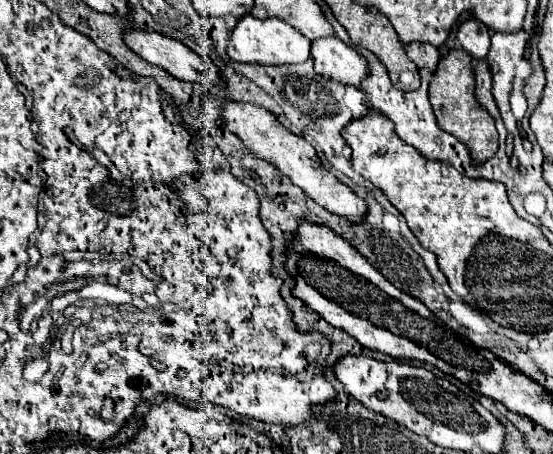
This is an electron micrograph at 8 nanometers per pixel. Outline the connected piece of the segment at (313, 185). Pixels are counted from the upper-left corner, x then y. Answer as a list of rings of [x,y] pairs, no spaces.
[[[226,102],[226,104],[222,104],[222,118],[228,124],[228,128],[244,142],[244,146],[248,150],[252,150],[258,158],[274,164],[282,174],[286,174],[292,180],[292,184],[302,188],[308,198],[312,198],[314,202],[324,206],[328,212],[344,218],[346,222],[352,222],[352,224],[364,222],[364,216],[368,214],[366,200],[356,196],[350,186],[342,184],[332,172],[328,172],[322,166],[316,150],[302,136],[296,136],[290,130],[286,130],[276,120],[274,114],[270,114],[268,110],[254,106],[254,104]]]

